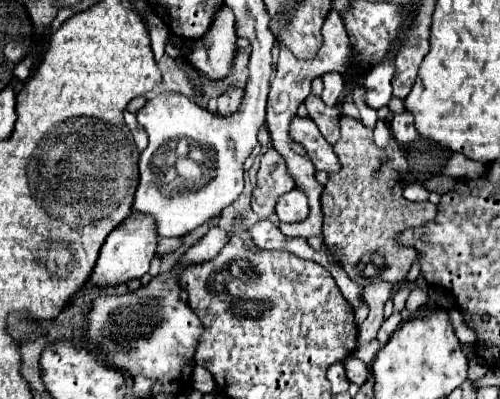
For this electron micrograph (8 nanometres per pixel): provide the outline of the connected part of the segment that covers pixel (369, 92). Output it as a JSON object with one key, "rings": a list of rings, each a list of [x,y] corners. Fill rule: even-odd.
{"rings":[[[394,51],[388,53],[388,59],[384,63],[376,65],[372,71],[368,71],[364,77],[358,79],[358,83],[366,91],[364,101],[372,109],[380,109],[380,107],[388,105],[388,101],[392,97],[392,85],[390,85],[390,79],[394,75],[392,59],[394,59]]]}

